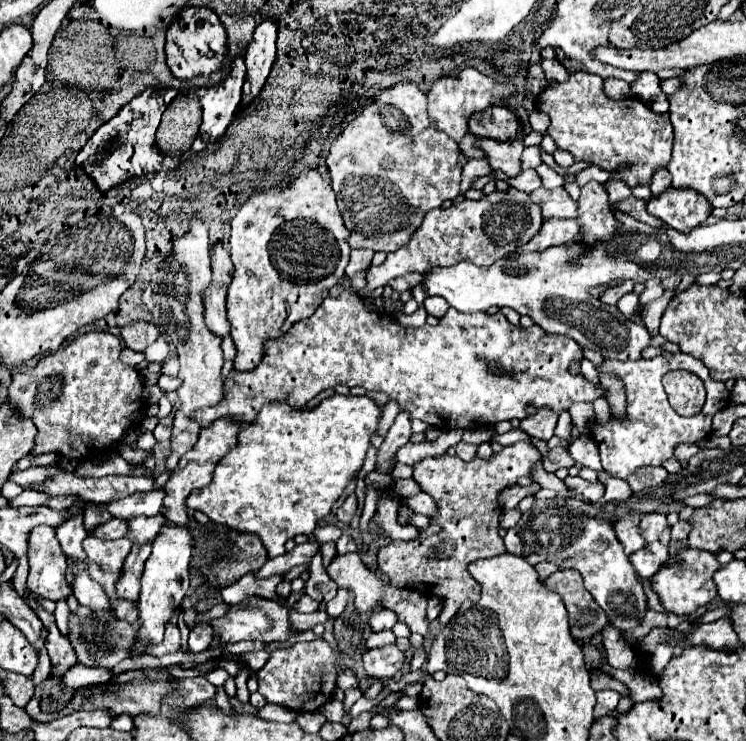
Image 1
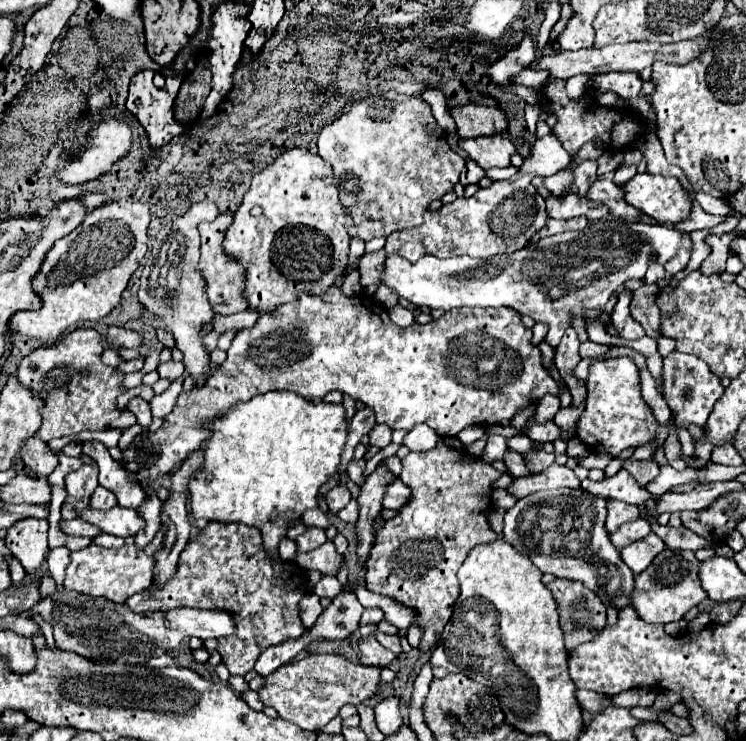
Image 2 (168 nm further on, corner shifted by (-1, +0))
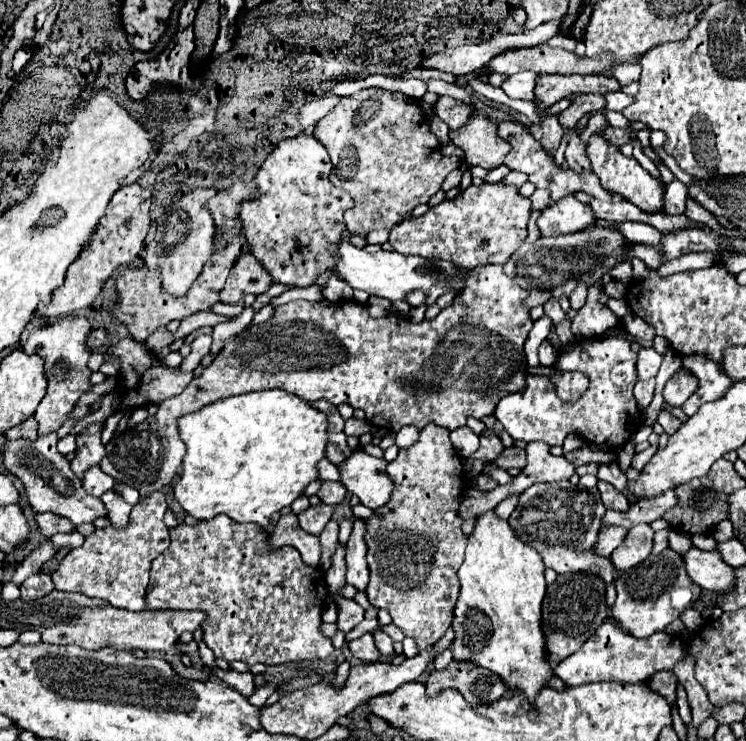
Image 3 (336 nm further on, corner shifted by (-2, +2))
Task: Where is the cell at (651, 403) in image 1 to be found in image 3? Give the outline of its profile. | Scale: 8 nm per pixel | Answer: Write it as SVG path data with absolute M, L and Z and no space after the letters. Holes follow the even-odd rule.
M623 331L615 335L603 333L601 337L593 339L575 339L563 349L563 353L559 353L553 369L559 373L581 371L589 377L589 387L581 395L581 399L577 399L575 403L563 403L557 397L555 385L549 375L527 375L525 389L503 397L497 403L493 415L503 423L505 431L513 439L527 443L545 441L547 445L563 445L567 433L575 431L587 443L621 447L639 421L639 407L633 397L635 359L637 355L631 351L631 343L627 343L627 335Z

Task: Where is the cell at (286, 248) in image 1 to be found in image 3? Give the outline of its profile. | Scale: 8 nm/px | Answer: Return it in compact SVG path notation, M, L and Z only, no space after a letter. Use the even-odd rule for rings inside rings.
M301 133L297 137L283 139L275 147L275 151L269 153L257 177L253 179L257 185L253 199L245 201L241 207L239 221L251 245L251 253L265 265L265 269L269 269L269 273L273 273L275 281L281 281L283 285L309 287L321 273L329 271L329 265L333 265L333 253L329 253L325 245L337 245L341 241L341 231L345 227L343 213L345 209L353 207L353 199L345 189L337 189L331 185L329 173L329 153L313 135Z

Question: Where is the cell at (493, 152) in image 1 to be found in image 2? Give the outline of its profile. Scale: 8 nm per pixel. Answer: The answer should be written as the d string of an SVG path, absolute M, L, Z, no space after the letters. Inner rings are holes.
M508 135L460 139L460 149L464 149L470 159L474 159L486 171L494 167L508 167L510 157L516 153L516 145Z

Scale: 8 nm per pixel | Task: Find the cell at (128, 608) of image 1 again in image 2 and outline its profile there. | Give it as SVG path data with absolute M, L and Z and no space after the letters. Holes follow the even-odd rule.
M208 523L202 533L198 533L194 539L190 539L188 547L180 555L180 567L172 581L168 581L168 587L160 587L160 591L154 589L144 589L142 593L132 595L126 601L126 607L134 613L144 613L144 611L156 611L156 609L174 609L174 607L196 607L196 609L226 609L234 613L236 619L236 635L228 639L220 639L218 653L222 655L222 663L230 671L230 675L240 675L244 677L248 671L254 669L254 663L258 655L272 645L280 645L282 641L296 639L304 633L304 625L298 615L298 601L302 595L308 593L306 587L306 571L300 569L294 563L270 563L268 555L264 553L262 547L262 537L260 529L256 527L246 527L242 523Z

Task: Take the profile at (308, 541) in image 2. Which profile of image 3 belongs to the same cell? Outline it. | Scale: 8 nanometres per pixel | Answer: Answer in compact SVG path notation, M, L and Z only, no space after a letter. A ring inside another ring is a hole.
M309 505L309 509L305 509L303 513L299 513L299 525L303 531L311 533L311 535L319 535L321 529L327 525L327 521L333 515L333 507L331 505Z

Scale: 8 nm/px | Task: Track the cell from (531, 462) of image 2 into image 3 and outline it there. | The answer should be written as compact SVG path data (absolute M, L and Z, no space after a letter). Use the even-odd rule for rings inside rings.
M517 446L505 447L503 453L493 461L497 467L501 469L511 469L511 467L517 467L517 469L523 469L525 467L525 451L519 449Z

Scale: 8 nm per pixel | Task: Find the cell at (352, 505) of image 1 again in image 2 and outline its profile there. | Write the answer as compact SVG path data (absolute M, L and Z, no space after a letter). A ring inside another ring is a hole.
M336 485L336 487L332 487L328 493L326 493L326 503L328 503L328 509L330 509L330 513L338 513L340 509L344 509L346 505L348 505L348 501L350 501L350 491L348 491L348 487L344 487L344 485Z

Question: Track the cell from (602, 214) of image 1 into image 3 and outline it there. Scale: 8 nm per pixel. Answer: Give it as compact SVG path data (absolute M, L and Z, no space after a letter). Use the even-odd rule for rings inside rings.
M565 129L565 139L567 139L567 149L565 149L565 161L573 171L589 171L589 159L585 157L585 143L579 139L575 129Z

